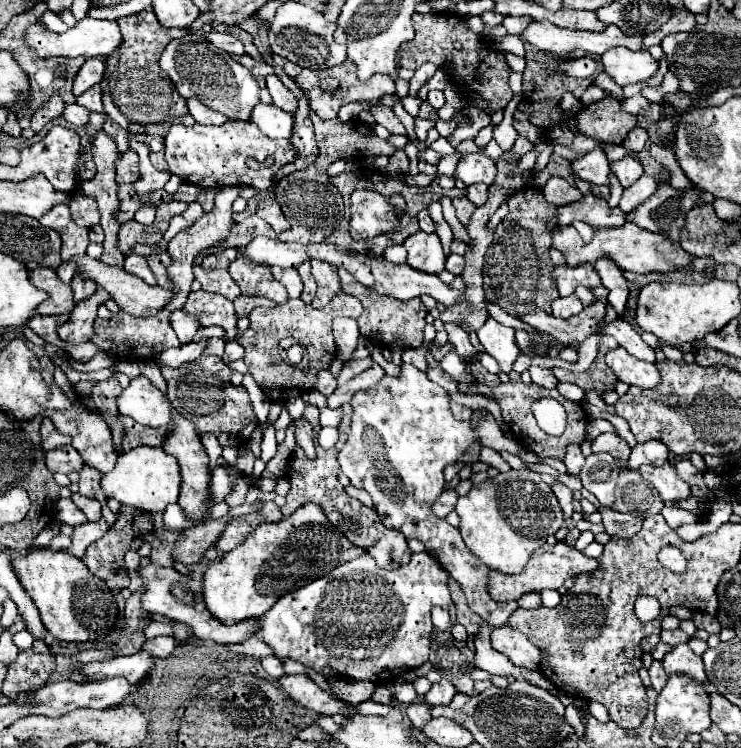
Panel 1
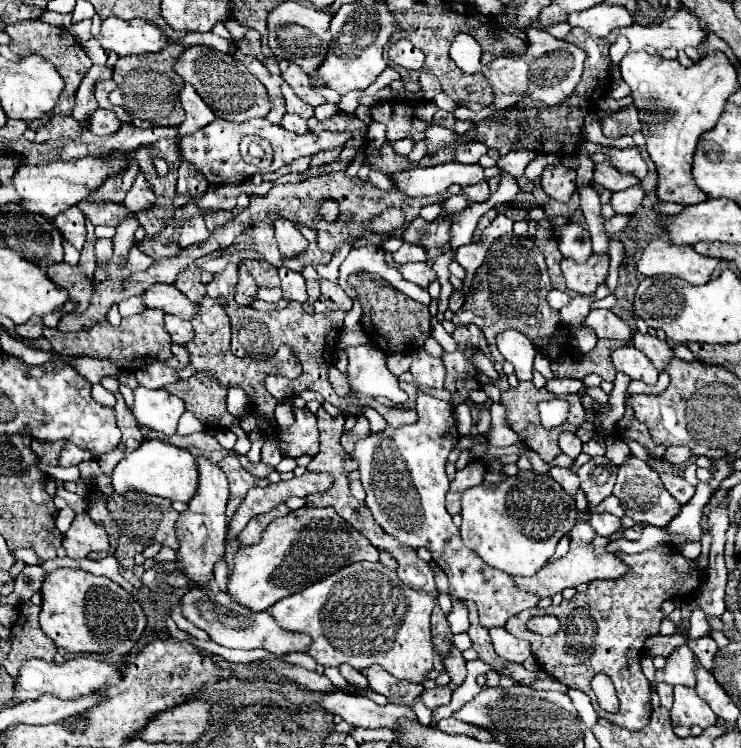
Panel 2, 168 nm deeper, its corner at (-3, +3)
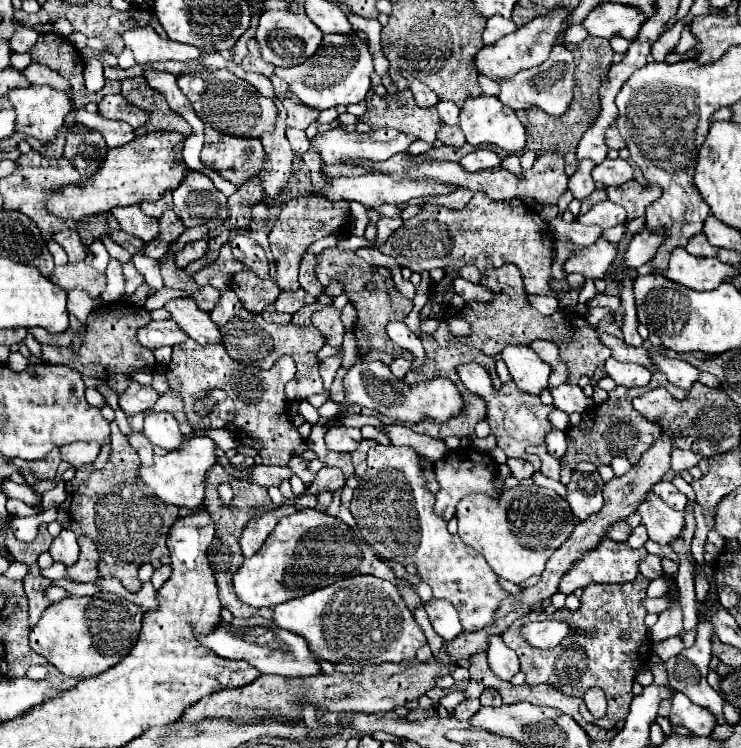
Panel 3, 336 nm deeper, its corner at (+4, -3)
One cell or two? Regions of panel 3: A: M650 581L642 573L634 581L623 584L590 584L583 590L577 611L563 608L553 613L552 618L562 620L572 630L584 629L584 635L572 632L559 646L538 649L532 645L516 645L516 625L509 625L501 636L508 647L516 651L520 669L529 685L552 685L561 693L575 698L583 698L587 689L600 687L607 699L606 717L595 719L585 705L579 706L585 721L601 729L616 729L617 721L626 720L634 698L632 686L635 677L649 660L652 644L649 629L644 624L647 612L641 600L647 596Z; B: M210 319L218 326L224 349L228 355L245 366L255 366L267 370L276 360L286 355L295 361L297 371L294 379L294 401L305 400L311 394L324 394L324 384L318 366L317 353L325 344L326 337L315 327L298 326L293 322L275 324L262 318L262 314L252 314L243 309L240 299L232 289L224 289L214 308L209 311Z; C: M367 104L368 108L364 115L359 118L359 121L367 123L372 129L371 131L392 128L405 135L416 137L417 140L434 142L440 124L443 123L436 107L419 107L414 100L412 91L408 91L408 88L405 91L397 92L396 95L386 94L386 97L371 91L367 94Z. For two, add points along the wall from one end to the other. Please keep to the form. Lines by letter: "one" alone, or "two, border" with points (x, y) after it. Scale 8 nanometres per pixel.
A: one
B: one
C: one

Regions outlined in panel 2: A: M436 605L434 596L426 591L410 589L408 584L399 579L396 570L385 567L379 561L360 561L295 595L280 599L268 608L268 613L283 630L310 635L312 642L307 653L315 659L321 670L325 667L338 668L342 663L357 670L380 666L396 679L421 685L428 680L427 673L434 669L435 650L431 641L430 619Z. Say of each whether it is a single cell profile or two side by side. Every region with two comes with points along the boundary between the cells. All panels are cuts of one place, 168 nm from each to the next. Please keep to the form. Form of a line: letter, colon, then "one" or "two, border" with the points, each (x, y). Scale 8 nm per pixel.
A: one

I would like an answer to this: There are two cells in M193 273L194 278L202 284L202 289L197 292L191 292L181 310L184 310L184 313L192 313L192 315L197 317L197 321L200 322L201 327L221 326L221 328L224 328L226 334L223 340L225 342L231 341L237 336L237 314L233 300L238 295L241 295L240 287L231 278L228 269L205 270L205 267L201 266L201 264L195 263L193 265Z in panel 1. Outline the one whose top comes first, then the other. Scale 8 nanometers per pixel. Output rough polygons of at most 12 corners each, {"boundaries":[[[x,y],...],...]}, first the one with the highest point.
{"boundaries":[[[193,265],[194,278],[208,292],[234,300],[240,293],[228,269]],[[204,289],[191,292],[181,310],[201,327],[224,328],[237,336],[233,300]]]}

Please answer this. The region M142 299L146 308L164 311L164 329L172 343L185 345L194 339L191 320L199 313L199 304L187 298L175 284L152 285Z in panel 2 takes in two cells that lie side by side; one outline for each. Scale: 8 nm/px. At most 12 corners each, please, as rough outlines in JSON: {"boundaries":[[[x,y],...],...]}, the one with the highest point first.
{"boundaries":[[[156,284],[142,295],[149,309],[185,321],[200,311],[174,285]],[[165,315],[164,329],[172,343],[185,345],[194,339],[190,321]]]}

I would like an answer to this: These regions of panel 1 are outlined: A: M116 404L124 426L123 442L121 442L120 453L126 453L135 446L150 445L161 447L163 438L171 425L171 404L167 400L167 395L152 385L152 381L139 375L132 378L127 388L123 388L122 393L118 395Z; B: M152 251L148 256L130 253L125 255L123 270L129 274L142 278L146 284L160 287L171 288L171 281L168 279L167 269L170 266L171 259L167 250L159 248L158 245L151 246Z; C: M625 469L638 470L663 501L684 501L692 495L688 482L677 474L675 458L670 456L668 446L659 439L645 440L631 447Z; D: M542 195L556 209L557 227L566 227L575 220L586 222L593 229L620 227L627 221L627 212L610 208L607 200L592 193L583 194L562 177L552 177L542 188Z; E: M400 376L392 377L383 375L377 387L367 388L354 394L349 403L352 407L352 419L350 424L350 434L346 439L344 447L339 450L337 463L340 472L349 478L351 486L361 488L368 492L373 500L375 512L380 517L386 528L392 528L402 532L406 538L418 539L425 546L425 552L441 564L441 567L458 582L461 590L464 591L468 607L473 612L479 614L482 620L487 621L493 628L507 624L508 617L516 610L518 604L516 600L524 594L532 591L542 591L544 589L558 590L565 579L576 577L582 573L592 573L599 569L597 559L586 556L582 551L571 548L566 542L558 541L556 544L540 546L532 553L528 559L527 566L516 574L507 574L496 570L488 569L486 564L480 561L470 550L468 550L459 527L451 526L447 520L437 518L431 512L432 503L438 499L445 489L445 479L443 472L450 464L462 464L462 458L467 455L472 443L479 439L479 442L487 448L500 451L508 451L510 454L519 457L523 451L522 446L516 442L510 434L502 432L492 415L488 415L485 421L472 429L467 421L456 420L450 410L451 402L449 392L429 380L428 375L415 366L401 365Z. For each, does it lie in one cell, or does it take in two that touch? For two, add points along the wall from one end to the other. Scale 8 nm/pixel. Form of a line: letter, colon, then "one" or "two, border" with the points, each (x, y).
A: two, border (124, 416), (131, 417), (149, 427), (169, 426)
B: two, border (145, 257), (146, 263), (157, 282)
C: two, border (670, 456), (662, 465), (643, 464), (637, 469)
D: two, border (585, 194), (581, 200), (557, 207)
E: two, border (489, 569), (486, 574), (487, 592), (496, 600), (515, 601)

